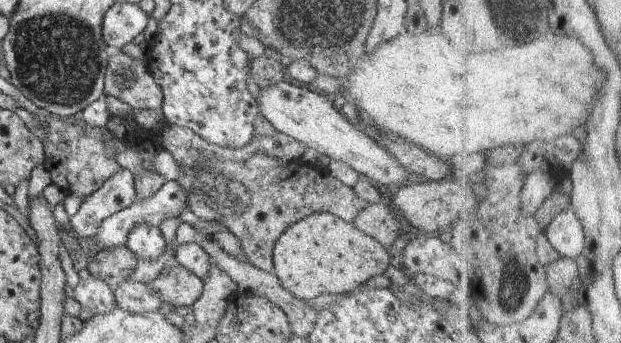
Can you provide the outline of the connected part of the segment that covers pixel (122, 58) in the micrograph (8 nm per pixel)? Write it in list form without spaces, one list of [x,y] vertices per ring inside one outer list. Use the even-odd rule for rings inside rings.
[[[119,51],[108,59],[104,78],[105,95],[115,96],[129,104],[132,109],[162,108],[163,95],[161,87],[155,82],[153,75],[147,69],[148,60],[138,60]]]

